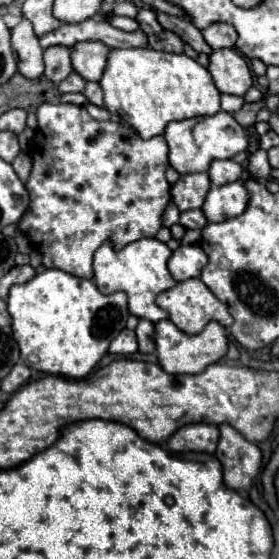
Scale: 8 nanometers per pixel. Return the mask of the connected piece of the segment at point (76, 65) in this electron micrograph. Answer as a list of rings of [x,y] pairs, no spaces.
[[[95,40],[79,42],[71,48],[73,70],[77,74],[81,74],[81,78],[97,82],[97,80],[101,80],[101,76],[105,72],[109,52],[111,52],[111,48],[107,44],[101,44]]]

